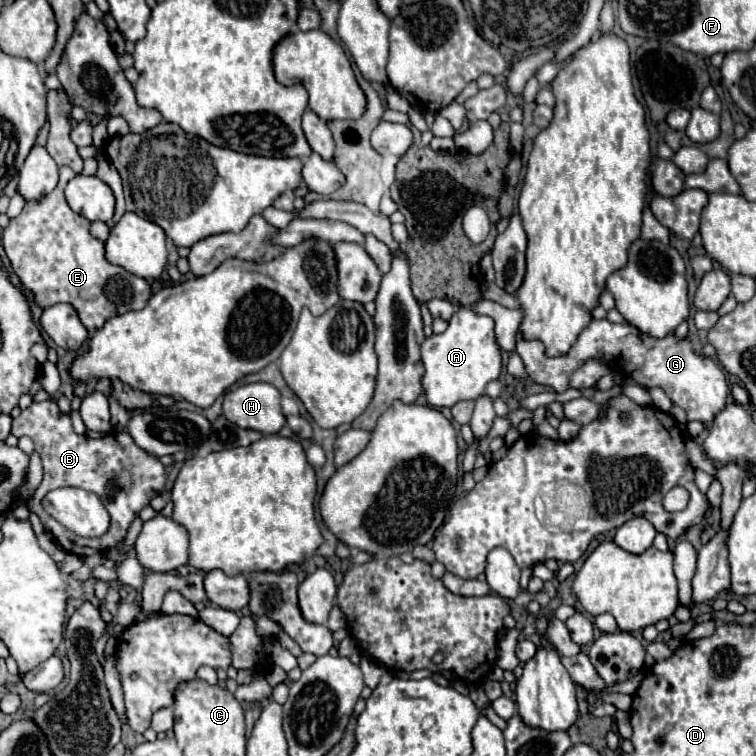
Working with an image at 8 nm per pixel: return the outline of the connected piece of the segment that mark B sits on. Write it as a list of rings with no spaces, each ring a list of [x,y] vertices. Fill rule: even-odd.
[[[51,399],[43,403],[33,403],[17,419],[13,419],[13,435],[27,435],[33,439],[35,449],[43,463],[43,481],[35,489],[33,497],[27,501],[27,509],[35,513],[43,527],[53,533],[55,541],[67,551],[77,557],[89,557],[101,551],[107,551],[107,547],[117,545],[125,535],[133,521],[133,517],[143,509],[143,505],[149,505],[151,497],[157,495],[163,489],[165,483],[165,469],[159,459],[151,457],[147,451],[139,449],[135,441],[127,433],[107,433],[101,439],[89,439],[85,435],[77,435],[71,425],[71,417],[59,409],[59,405]],[[57,487],[81,487],[91,493],[97,493],[107,505],[107,511],[111,515],[111,527],[103,537],[97,539],[85,539],[79,535],[71,535],[61,523],[57,523],[51,515],[45,515],[41,507],[41,499],[47,491]]]

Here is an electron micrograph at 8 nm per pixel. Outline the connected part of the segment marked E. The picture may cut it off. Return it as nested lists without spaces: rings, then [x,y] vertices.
[[[59,167],[57,187],[41,201],[25,203],[21,215],[11,219],[9,227],[3,229],[1,241],[13,273],[33,293],[41,309],[55,303],[69,303],[79,313],[87,331],[93,333],[109,317],[143,309],[151,297],[151,285],[123,267],[107,263],[103,241],[91,237],[89,221],[73,213],[65,201],[63,189],[73,177],[75,171],[71,167]]]

